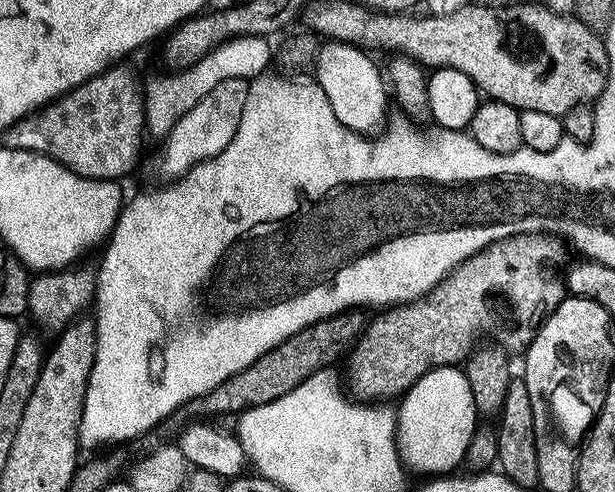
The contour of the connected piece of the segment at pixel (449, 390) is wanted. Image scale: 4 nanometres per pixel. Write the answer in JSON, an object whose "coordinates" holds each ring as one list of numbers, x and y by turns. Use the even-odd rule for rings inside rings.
{"coordinates":[[443,365,423,373,403,394,401,401,404,402,398,408,396,423,401,462,411,472,413,469,416,473,428,473,424,475,451,474,461,464,478,429,474,395,463,368]]}

